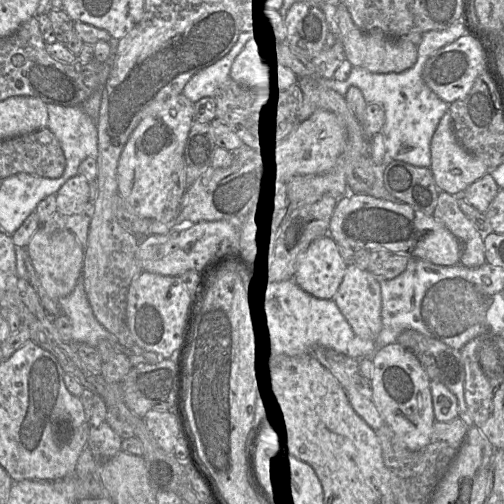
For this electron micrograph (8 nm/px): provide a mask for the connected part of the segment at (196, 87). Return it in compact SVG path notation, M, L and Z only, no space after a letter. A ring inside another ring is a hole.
M263 31L258 33L239 33L237 41L221 59L200 70L185 84L182 94L192 103L204 97L213 97L220 84L231 80L230 67L235 57L240 53L243 45L251 39L267 41Z

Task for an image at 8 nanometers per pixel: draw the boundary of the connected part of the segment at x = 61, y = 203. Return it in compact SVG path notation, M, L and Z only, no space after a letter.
M77 174L68 179L56 193L57 211L65 215L80 212L89 202L89 182Z

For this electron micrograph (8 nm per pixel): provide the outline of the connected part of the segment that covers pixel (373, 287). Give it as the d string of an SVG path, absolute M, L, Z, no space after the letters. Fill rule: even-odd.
M351 264L332 298L355 334L363 340L375 342L382 329L381 279Z

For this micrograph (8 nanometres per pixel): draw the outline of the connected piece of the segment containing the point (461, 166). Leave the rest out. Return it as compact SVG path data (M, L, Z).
M447 111L441 118L431 140L432 163L430 169L440 191L452 195L466 190L475 181L481 179L490 168L484 161L465 150L458 142L453 129L453 118Z

